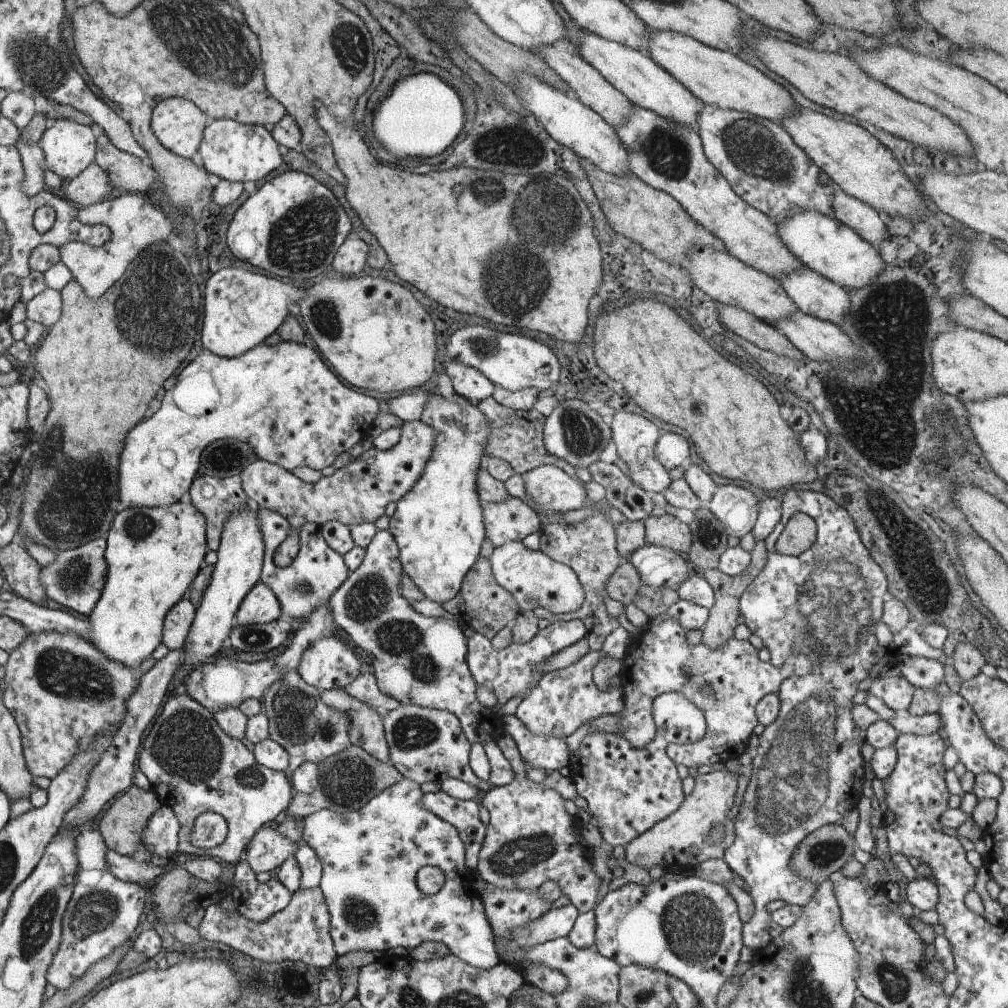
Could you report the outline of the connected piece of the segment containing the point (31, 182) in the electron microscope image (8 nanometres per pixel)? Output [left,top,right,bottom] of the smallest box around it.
[16,136,48,196]

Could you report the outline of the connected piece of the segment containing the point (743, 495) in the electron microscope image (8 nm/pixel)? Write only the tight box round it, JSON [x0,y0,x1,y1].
[705,484,760,539]

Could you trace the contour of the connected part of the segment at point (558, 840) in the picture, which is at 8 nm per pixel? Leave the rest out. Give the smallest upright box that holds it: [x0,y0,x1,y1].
[476,778,602,913]

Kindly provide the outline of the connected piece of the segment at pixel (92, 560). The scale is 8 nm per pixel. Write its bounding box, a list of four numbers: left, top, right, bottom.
[41,536,109,616]

